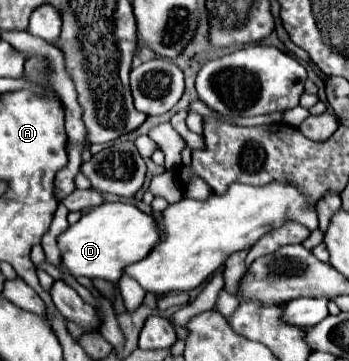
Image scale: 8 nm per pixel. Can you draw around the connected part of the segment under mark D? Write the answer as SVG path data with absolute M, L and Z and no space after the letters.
M103 203L85 213L75 225L69 225L57 239L65 269L73 277L105 279L117 283L123 267L143 259L159 241L153 219L129 203Z

